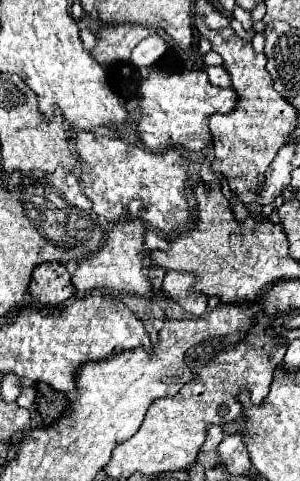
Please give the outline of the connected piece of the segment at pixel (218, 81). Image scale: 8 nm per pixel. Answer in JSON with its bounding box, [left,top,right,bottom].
[206,65,232,87]

